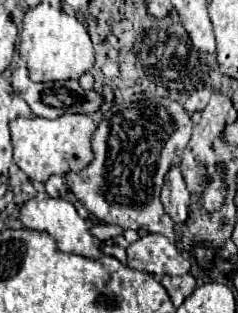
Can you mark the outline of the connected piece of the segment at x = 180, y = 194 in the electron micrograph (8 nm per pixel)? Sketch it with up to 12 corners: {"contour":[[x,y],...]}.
{"contour":[[180,167],[164,177],[162,203],[176,225],[188,219],[190,191]]}

